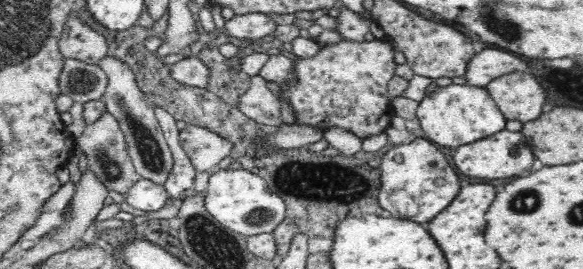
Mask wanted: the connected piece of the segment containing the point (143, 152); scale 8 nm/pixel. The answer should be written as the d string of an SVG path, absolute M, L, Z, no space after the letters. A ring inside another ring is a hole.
M106 54L98 60L97 64L108 77L101 100L104 103L105 111L116 118L120 131L124 133L126 149L135 170L141 178L147 178L156 184L165 184L166 178L172 170L174 159L164 138L164 133L158 126L153 109L154 104L137 85L134 71L121 58Z

